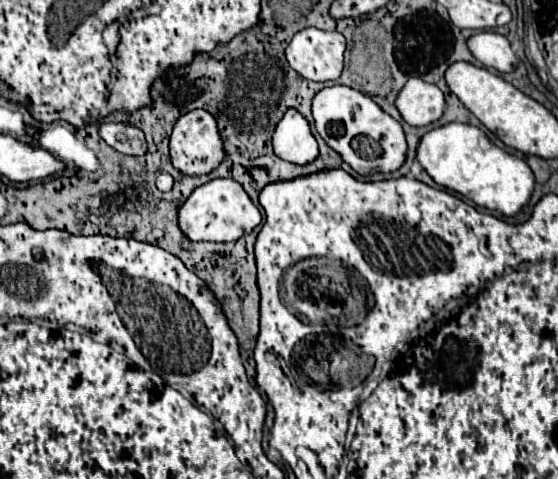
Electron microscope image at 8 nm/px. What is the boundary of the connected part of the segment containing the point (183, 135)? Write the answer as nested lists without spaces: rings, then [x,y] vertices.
[[[191,110],[183,114],[169,138],[169,158],[171,164],[185,176],[199,176],[213,172],[225,160],[225,144],[217,126],[217,118],[207,110]]]

